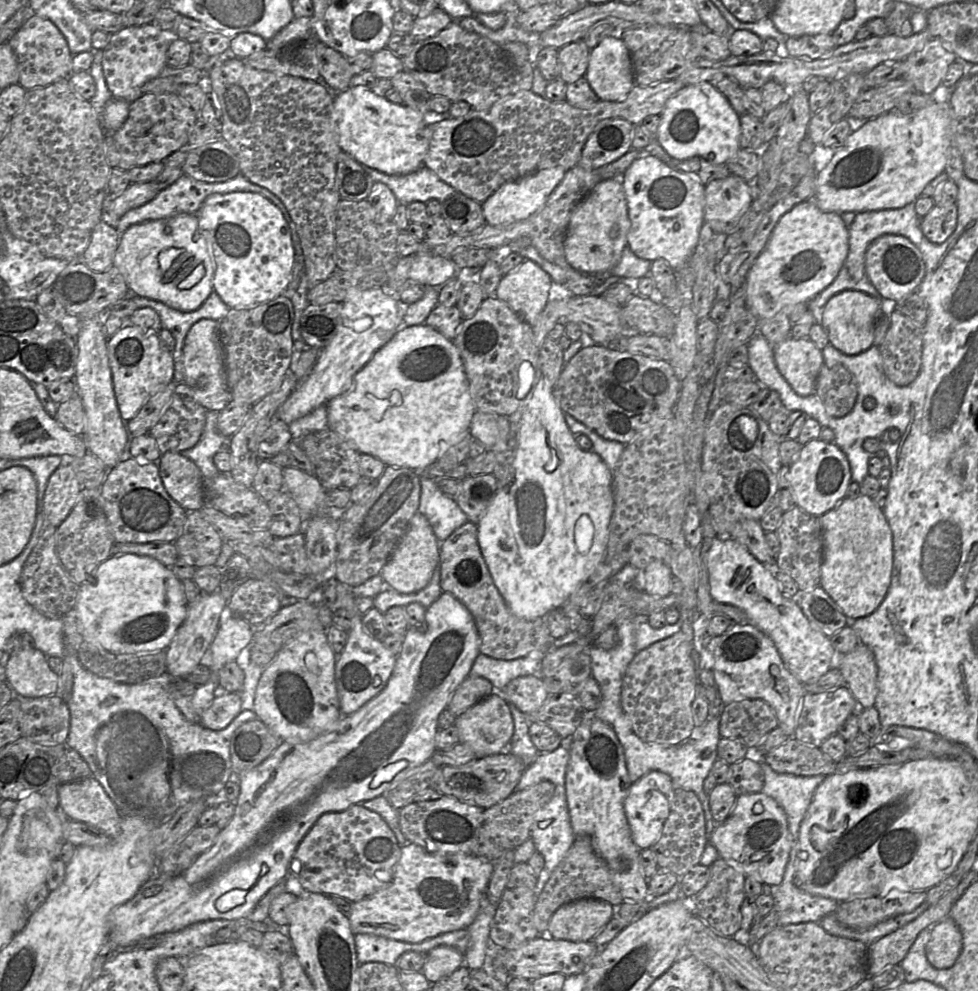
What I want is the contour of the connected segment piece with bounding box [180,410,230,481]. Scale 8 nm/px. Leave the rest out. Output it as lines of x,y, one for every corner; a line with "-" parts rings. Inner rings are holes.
208,410
206,413
206,422
199,442
192,448
180,452
183,456
192,460
205,481
213,479
220,473
214,465
214,455
221,450
226,443
226,437
222,435
217,428
219,412

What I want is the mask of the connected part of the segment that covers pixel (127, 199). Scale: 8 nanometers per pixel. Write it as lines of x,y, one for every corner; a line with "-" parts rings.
154,181
132,182
123,192
112,196
102,220
116,227
119,219
129,210
151,201
160,191

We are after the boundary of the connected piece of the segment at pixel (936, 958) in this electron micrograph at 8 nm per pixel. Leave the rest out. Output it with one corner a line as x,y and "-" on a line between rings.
949,917
942,919
930,928
930,939
925,954
929,963
937,969
952,967
962,950
962,933

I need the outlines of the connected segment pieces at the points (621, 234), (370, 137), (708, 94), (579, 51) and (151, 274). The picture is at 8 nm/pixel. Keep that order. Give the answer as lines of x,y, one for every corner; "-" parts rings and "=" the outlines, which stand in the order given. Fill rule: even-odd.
615,176
599,182
572,211
564,239
564,253
573,269
592,274
609,272
618,264
627,246
630,228
622,181
622,176
=
348,87
342,92
335,93
332,122
342,151
361,165
389,175
407,175
424,166
423,162
429,146
428,139
424,137
424,128
427,125
425,115
405,104
392,103
367,87
=
701,82
684,86
667,101
661,114
657,141
671,158
700,157
714,164
725,164
740,149
740,135
740,115
711,82
=
583,39
572,42
558,50
559,77
570,84
585,77
591,49
=
178,214
131,225
125,232
120,233
120,243
113,264
124,276
130,293
160,301
180,311
196,310
213,291
214,265
196,214

